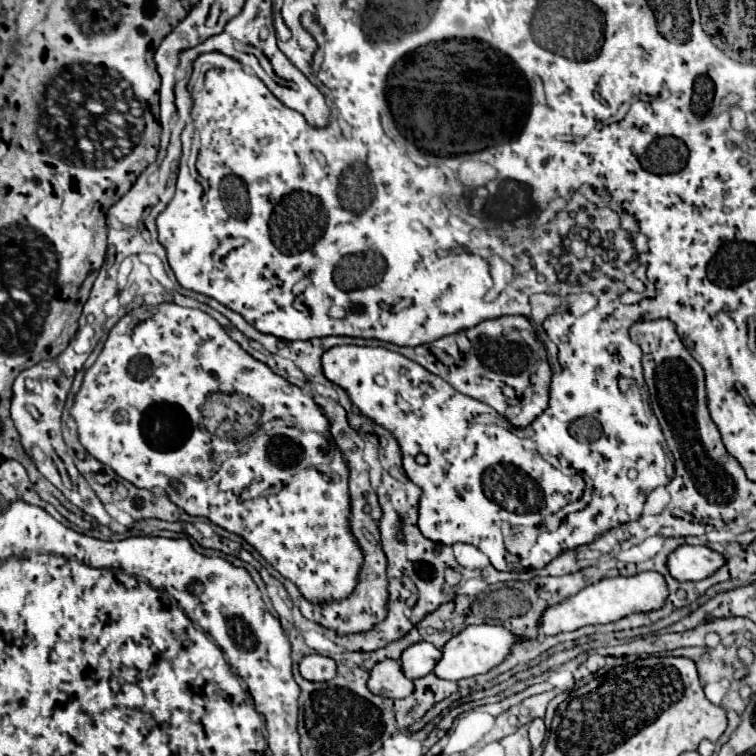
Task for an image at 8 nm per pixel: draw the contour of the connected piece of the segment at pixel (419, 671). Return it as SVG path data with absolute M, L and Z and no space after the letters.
M428 642L412 644L400 656L404 674L410 680L418 680L418 678L430 674L434 670L434 666L440 662L440 652L442 652L440 648L436 648L434 644L428 644Z

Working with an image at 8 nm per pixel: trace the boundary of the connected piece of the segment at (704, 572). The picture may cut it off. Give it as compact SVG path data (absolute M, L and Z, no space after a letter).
M680 546L668 558L670 574L676 580L698 582L712 576L724 566L724 556L708 546Z

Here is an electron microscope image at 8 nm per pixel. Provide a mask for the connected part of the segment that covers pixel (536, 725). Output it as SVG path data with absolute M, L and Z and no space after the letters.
M536 718L530 722L530 746L532 750L540 748L542 740L544 740L544 734L546 734L546 728L544 728L544 720Z

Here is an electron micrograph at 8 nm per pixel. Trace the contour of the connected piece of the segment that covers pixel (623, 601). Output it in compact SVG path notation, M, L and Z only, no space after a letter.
M640 572L634 576L616 576L616 578L604 578L592 586L586 586L572 598L548 608L540 620L540 634L552 636L566 630L578 630L582 626L594 626L594 624L610 624L624 616L636 614L636 612L652 612L660 610L668 598L668 586L662 574L658 572Z

